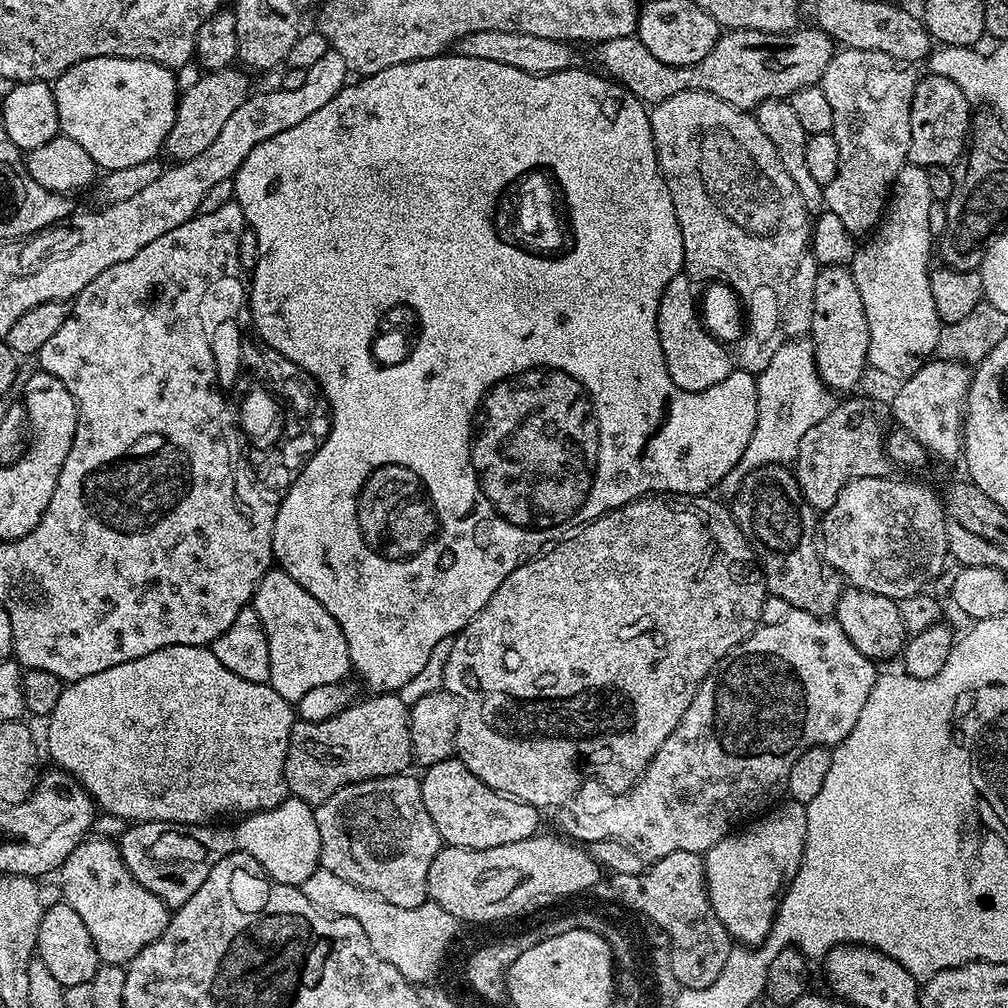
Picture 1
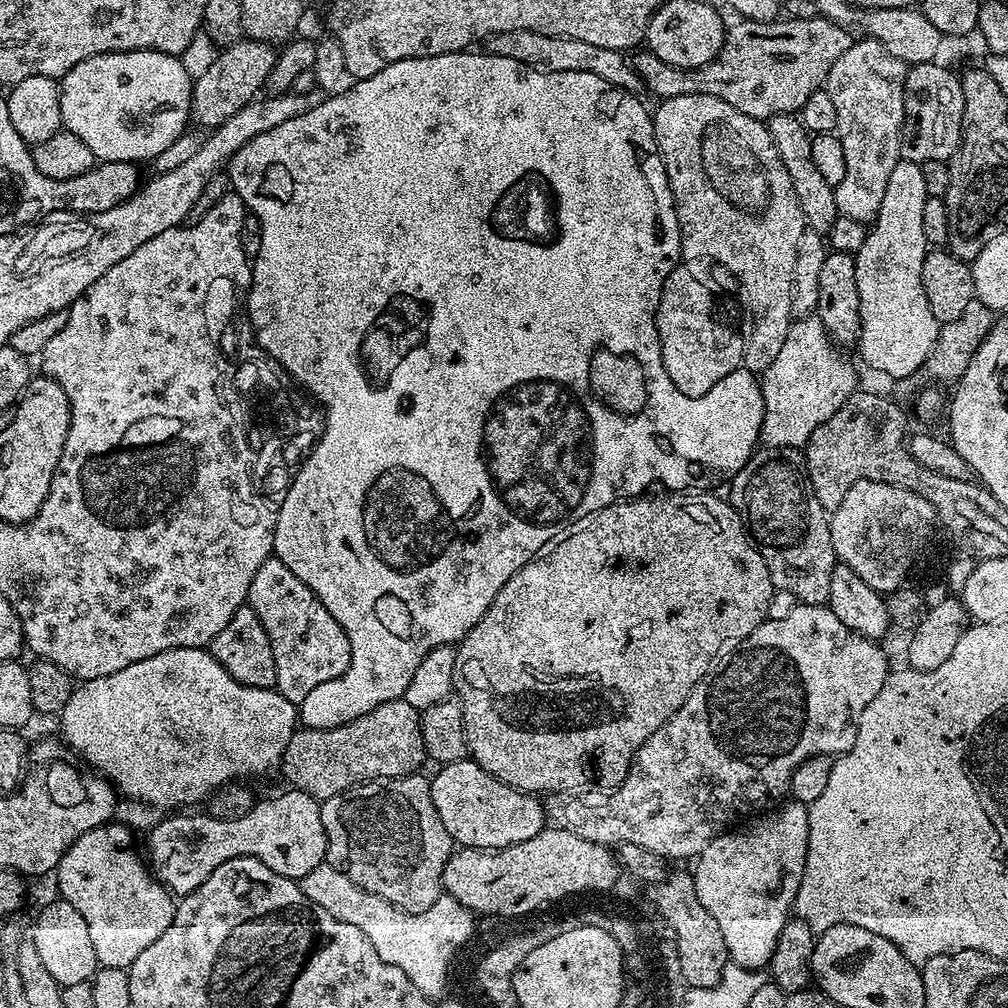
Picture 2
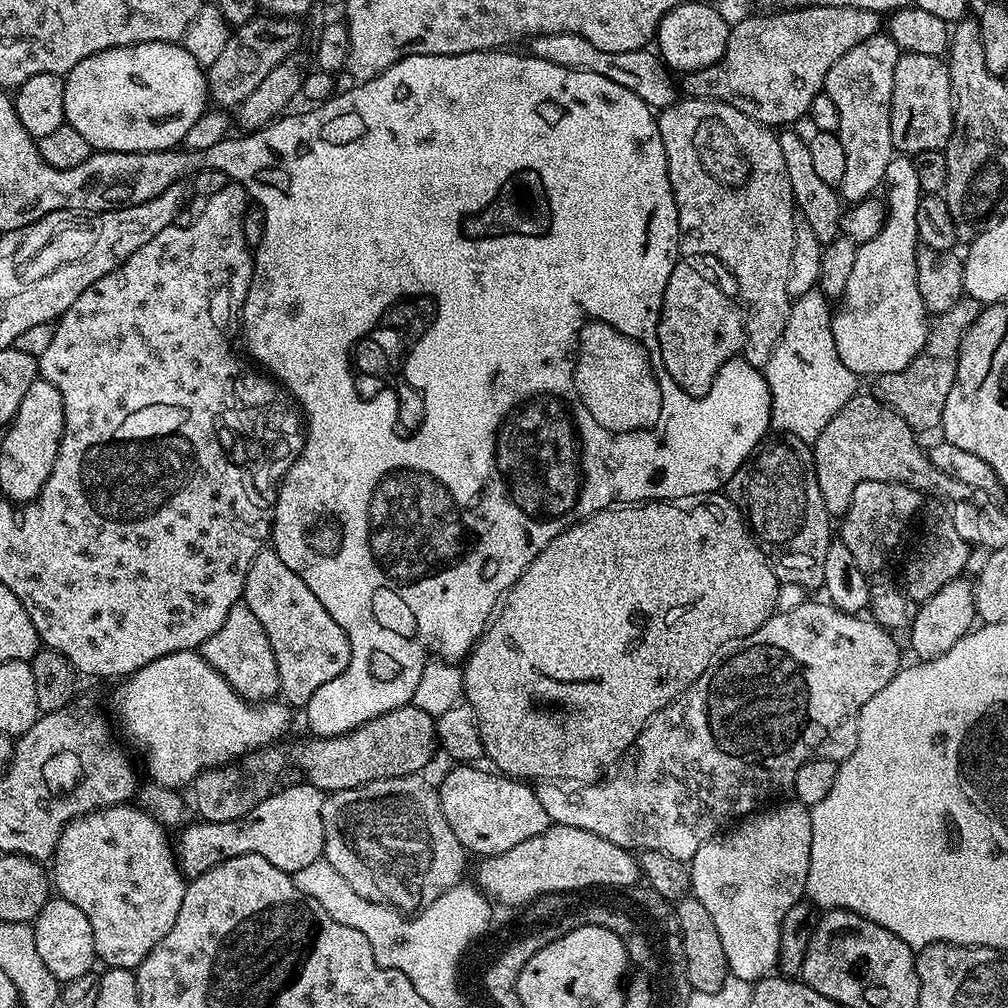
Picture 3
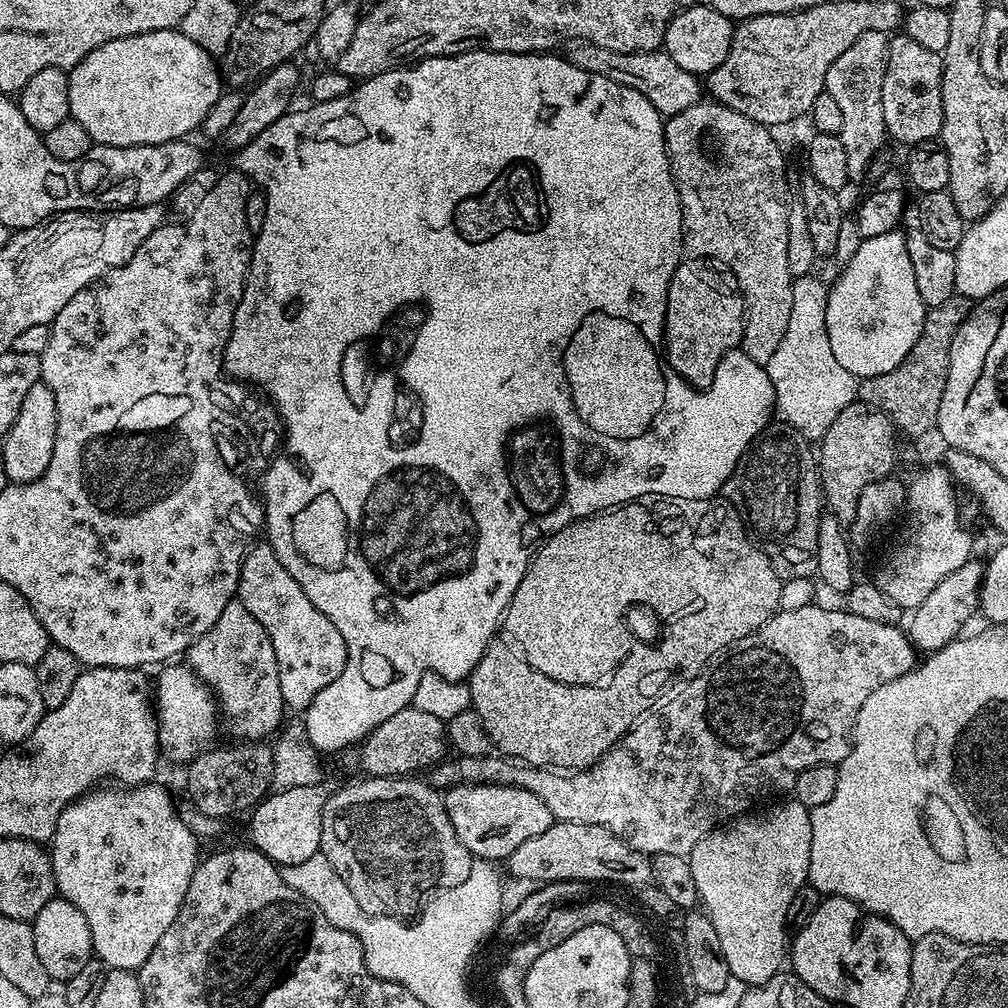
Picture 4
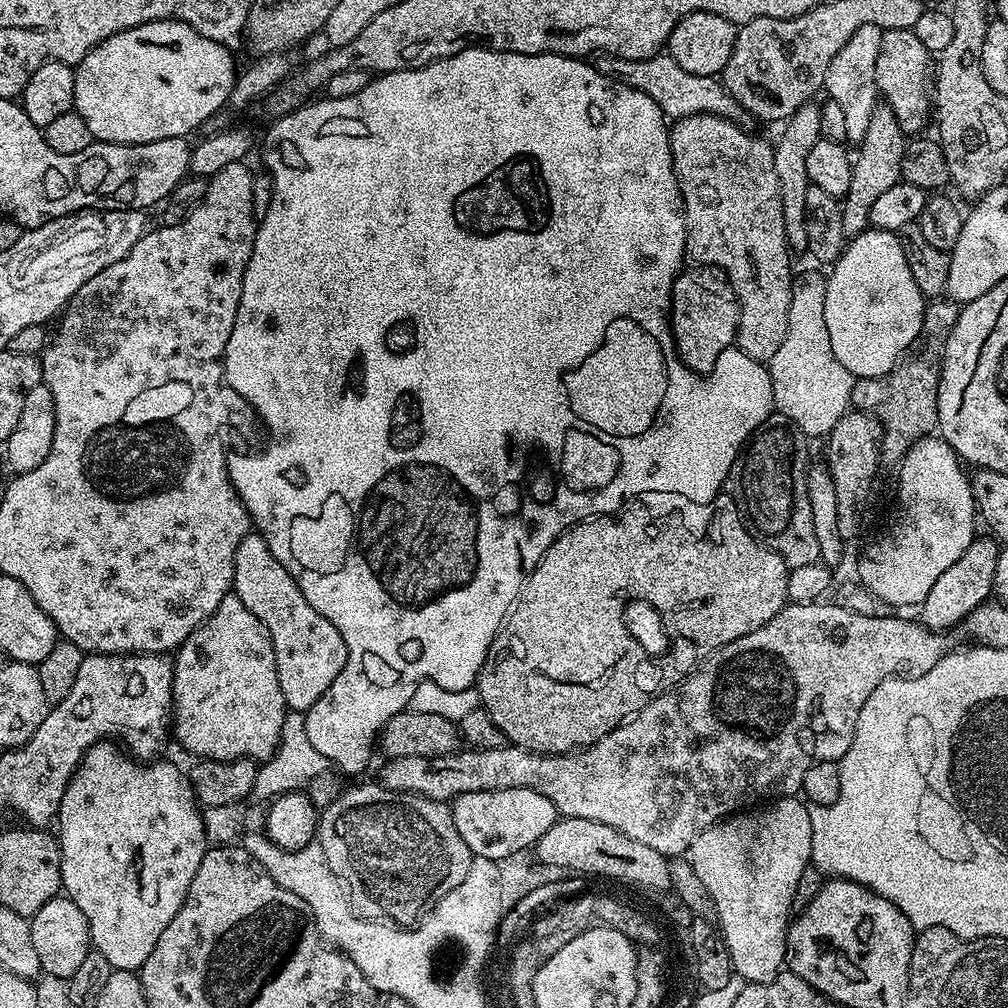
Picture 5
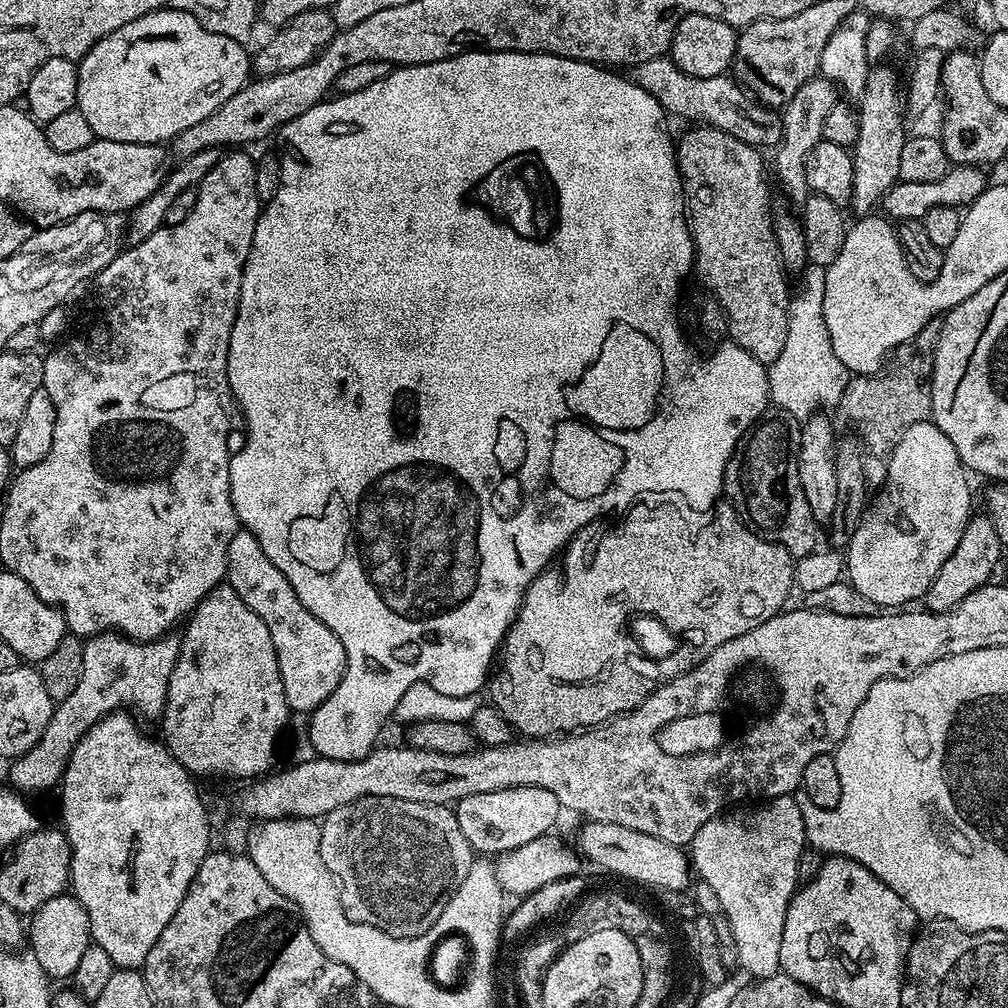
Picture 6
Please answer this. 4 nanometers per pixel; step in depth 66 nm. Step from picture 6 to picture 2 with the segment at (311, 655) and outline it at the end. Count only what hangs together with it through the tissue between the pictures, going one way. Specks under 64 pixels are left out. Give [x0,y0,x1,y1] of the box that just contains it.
[246,558,350,706]

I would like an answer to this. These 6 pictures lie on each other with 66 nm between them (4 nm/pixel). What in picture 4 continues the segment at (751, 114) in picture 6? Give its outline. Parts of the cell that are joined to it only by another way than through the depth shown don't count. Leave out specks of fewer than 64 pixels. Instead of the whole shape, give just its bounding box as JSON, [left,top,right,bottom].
[566,42,702,118]

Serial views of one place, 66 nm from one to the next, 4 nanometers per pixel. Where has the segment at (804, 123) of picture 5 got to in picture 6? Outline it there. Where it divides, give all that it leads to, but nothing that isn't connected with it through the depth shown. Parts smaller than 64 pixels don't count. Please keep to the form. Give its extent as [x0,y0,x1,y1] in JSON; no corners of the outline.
[775,78,838,206]

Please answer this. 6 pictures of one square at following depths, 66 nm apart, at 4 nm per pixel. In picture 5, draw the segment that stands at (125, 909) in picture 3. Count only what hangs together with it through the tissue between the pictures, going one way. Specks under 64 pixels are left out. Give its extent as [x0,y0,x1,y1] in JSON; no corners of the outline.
[58,742,210,972]

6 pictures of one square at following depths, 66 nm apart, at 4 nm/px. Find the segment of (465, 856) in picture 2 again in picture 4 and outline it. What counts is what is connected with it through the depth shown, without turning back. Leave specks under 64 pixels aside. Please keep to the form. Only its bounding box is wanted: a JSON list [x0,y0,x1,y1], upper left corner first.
[506,822,653,886]

